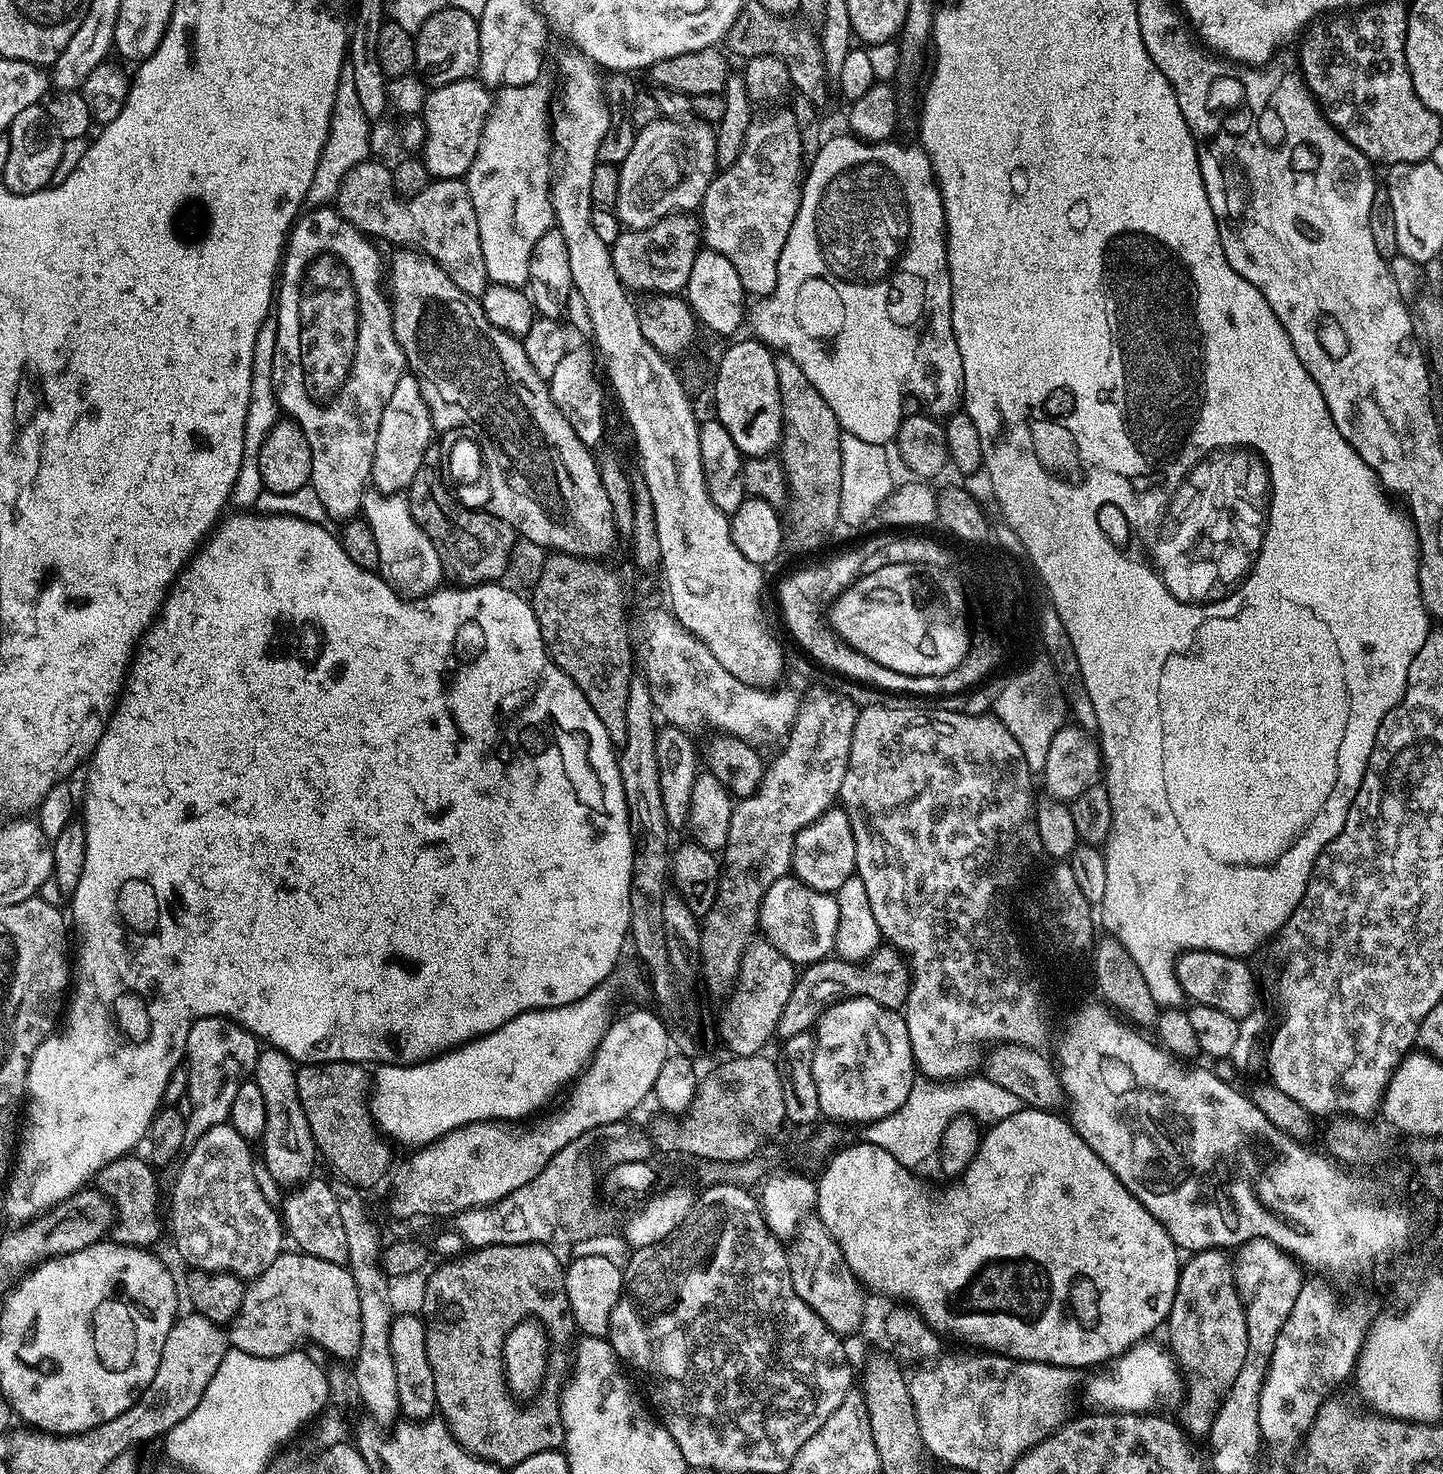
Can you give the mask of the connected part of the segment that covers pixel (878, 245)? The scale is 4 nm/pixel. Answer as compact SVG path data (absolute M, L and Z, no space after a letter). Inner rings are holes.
M851 134L843 135L830 138L828 136L816 156L811 157L802 181L797 216L794 218L789 237L786 238L786 244L782 248L780 264L777 266L777 285L768 296L757 299L753 308L751 305L746 320L749 325L752 323L751 335L755 339L773 350L779 350L785 356L794 358L794 362L798 362L802 374L810 378L814 390L818 390L818 394L826 398L826 406L834 410L841 429L845 433L860 438L863 442L888 446L895 441L898 426L906 415L904 399L908 395L921 400L929 408L925 408L929 413L940 418L957 411L962 404L964 371L962 354L958 354L958 342L954 338L952 325L952 287L948 269L948 241L944 225L946 214L942 206L940 188L936 185L932 163L924 153L923 147L907 148L904 144L896 144L897 142L868 144L864 140L857 140Z

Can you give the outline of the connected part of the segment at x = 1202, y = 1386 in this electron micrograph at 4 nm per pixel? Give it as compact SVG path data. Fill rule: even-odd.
M1207 1248L1183 1261L1166 1329L1172 1335L1170 1350L1186 1377L1182 1424L1193 1437L1209 1435L1216 1409L1245 1361L1248 1342L1244 1309L1244 1298L1236 1286L1234 1260L1225 1249Z

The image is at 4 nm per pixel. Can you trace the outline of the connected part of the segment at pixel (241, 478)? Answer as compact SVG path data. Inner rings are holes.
M269 316L264 320L255 336L254 358L251 360L251 396L247 406L247 416L244 422L244 462L239 467L238 478L231 490L231 505L237 511L253 509L264 491L261 482L261 472L258 470L257 454L260 444L265 440L266 434L278 419L278 405L273 390L273 360L274 343L277 342L277 320Z

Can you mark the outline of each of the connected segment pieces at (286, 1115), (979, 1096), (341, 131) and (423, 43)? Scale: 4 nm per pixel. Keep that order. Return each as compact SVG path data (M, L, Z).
M264 1046L259 1049L257 1062L253 1066L251 1079L255 1080L258 1090L262 1090L262 1099L266 1105L266 1130L262 1137L264 1153L262 1159L267 1170L281 1186L299 1186L305 1184L307 1180L313 1179L318 1164L318 1153L316 1143L310 1134L310 1124L306 1122L306 1112L302 1110L302 1102L298 1102L298 1088L296 1082L297 1065L282 1050L271 1046Z
M982 1074L961 1077L952 1087L940 1085L926 1078L918 1078L915 1079L908 1098L898 1111L883 1120L865 1125L859 1131L859 1139L886 1150L904 1167L918 1168L918 1165L939 1151L942 1134L954 1117L967 1114L977 1123L995 1126L998 1121L1012 1116L1023 1106L1013 1092Z
M345 74L340 78L340 85L336 91L336 101L332 111L332 121L328 127L327 144L323 148L322 158L319 160L318 170L315 171L314 181L307 192L306 202L309 207L323 207L329 205L337 194L345 178L360 163L364 163L371 155L369 138L372 133L370 121L359 105L357 91L351 75Z
M445 6L433 13L422 25L420 32L414 36L416 41L415 71L432 86L475 77L480 66L479 29L477 17L467 13L466 10Z

